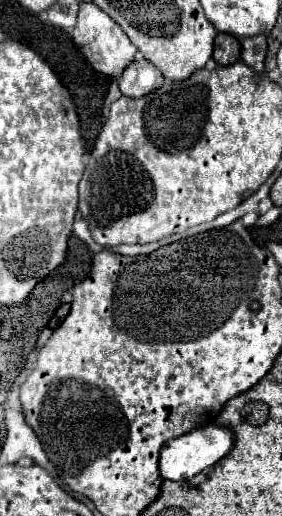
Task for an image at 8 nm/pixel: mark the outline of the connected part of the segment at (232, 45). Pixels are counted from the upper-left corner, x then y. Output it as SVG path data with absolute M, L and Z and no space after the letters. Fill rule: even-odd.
M217 33L213 59L219 65L233 65L239 61L239 55L241 55L241 41L229 33Z

